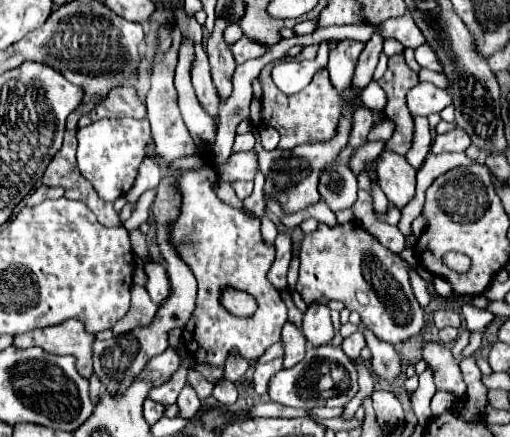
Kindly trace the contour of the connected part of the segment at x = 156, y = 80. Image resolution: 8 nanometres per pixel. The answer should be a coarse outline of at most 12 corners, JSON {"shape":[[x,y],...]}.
{"shape":[[181,32],[155,64],[145,98],[163,162],[197,152],[173,86]]}

